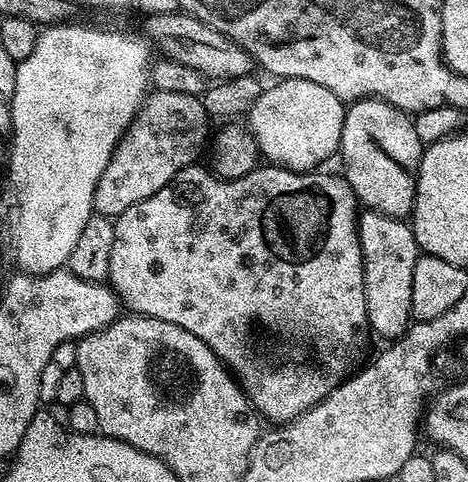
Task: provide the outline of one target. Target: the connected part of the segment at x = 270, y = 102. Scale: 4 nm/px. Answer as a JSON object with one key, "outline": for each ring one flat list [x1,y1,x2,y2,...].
{"outline":[[281,78,272,81,272,86,268,85,263,91,263,95,259,97,253,104,253,108,248,110,245,115,246,125,249,131,256,140,258,146,258,153,262,155,268,163,285,166,288,170,298,170,300,172,311,172,319,166,332,153,333,155,338,151,339,141,341,140,341,128,343,127,343,116,345,113,345,104,337,96,333,96,333,92,329,92,329,88,321,88,321,84,313,84,313,80,297,80,296,78]]}

